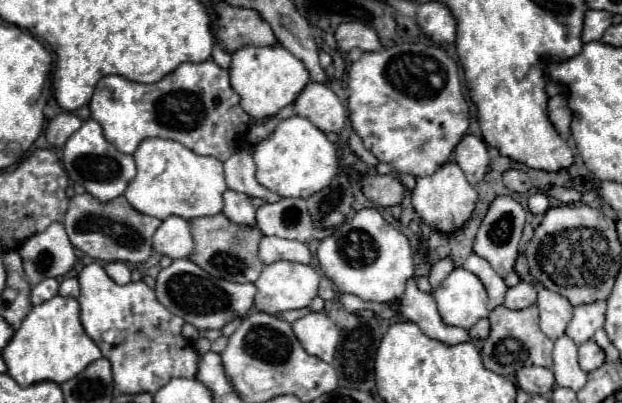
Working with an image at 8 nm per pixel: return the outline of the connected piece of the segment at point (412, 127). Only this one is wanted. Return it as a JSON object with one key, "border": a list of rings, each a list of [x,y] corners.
{"border":[[[402,43],[376,53],[362,53],[362,57],[348,69],[348,89],[348,113],[354,131],[360,135],[364,147],[394,171],[410,173],[414,177],[432,175],[448,161],[468,129],[468,103],[462,95],[458,67],[438,45]]]}

